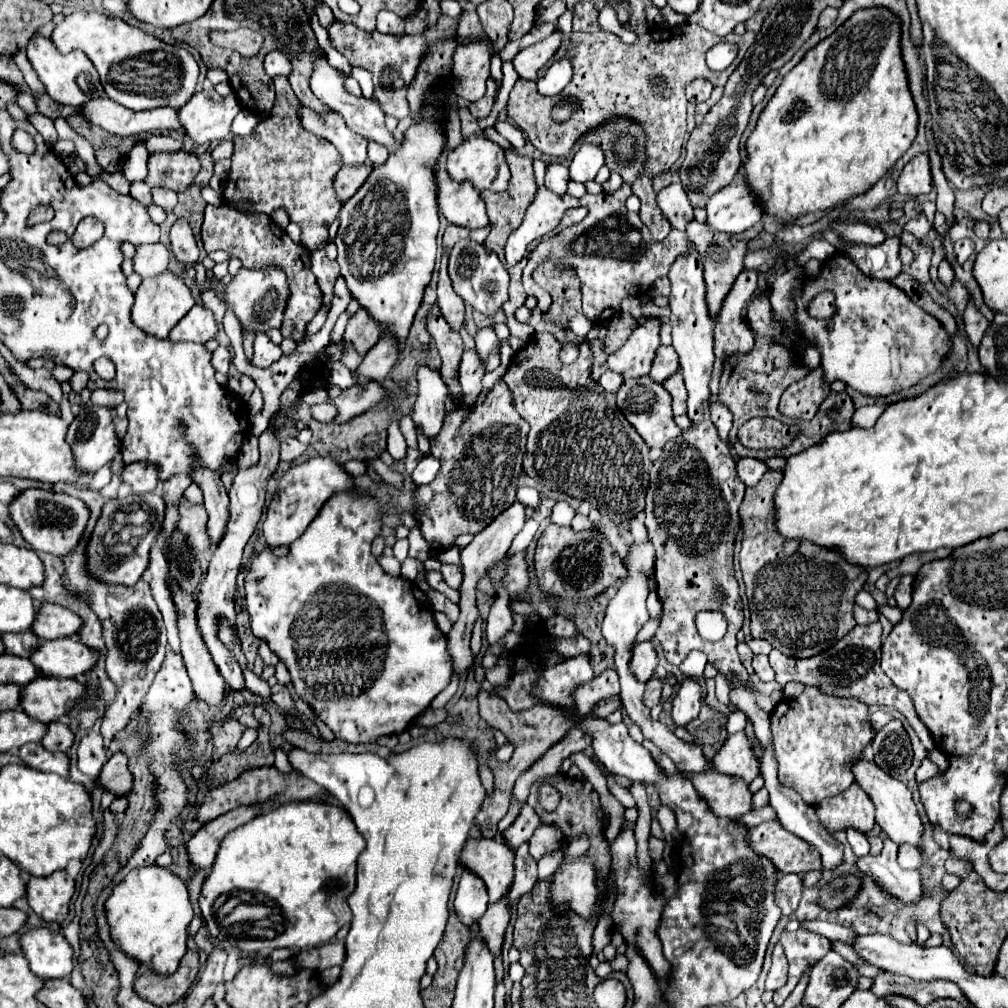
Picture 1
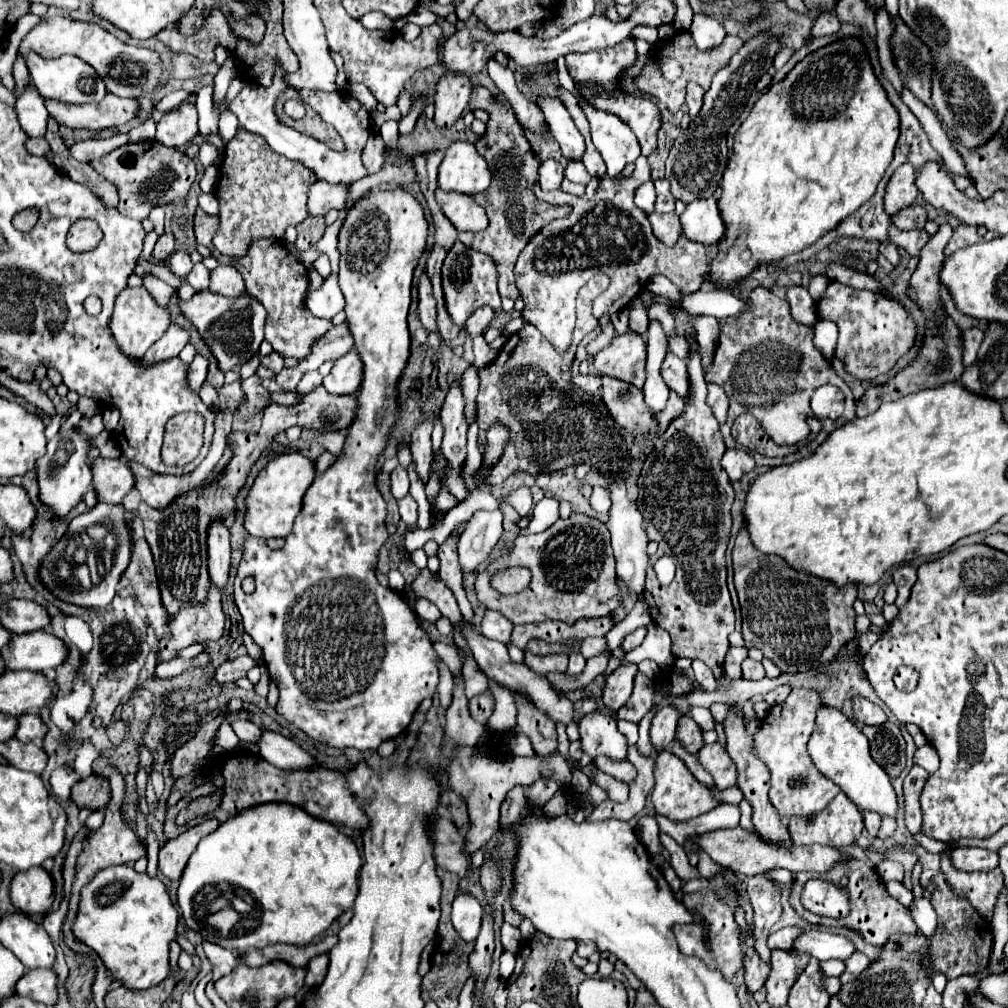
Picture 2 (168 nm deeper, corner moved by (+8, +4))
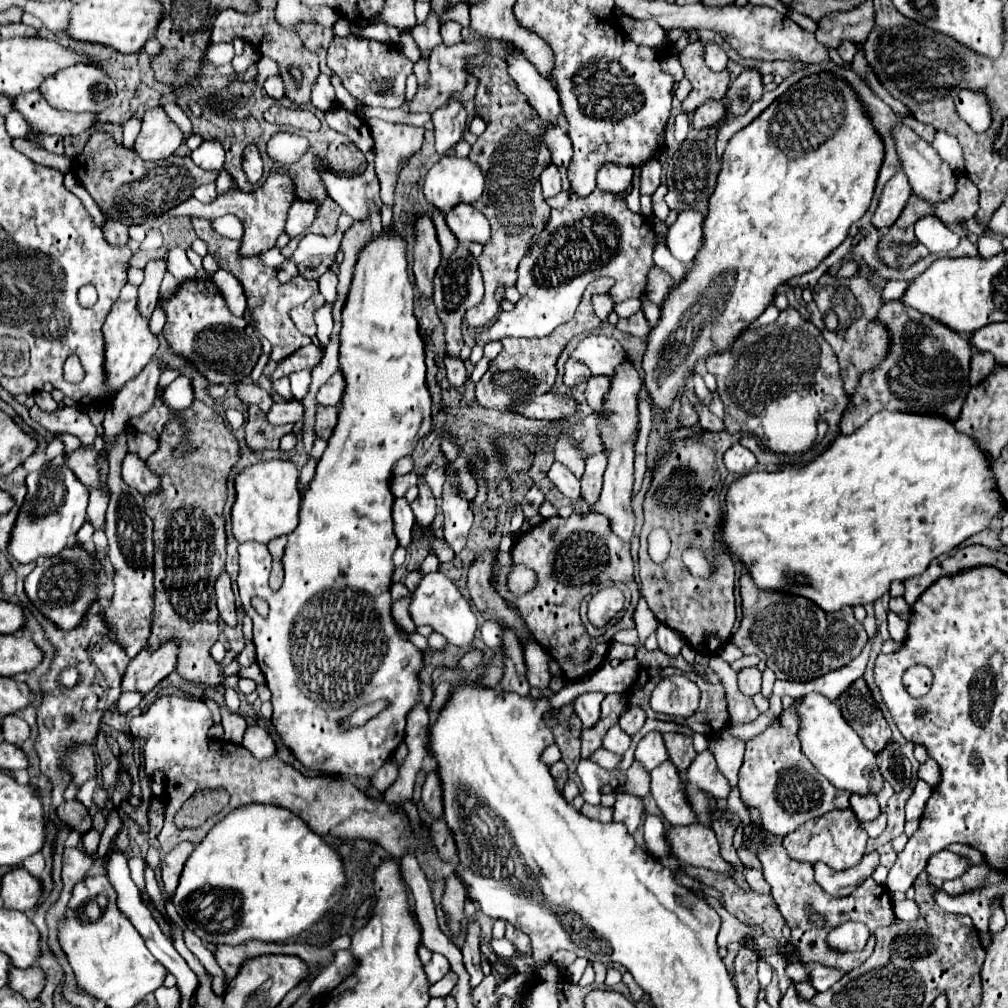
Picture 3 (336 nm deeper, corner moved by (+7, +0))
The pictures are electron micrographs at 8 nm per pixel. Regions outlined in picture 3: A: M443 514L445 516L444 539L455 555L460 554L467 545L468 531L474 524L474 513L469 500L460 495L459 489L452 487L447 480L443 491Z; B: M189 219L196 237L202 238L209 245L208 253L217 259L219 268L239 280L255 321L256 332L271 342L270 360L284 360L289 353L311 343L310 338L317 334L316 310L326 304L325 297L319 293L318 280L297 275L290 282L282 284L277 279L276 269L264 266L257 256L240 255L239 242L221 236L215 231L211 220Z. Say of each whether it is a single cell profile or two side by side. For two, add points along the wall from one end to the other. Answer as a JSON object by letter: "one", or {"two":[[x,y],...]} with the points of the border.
{"A":"one","B":{"two":[[318,293],[300,302],[289,313],[294,325],[302,333],[310,337]]}}

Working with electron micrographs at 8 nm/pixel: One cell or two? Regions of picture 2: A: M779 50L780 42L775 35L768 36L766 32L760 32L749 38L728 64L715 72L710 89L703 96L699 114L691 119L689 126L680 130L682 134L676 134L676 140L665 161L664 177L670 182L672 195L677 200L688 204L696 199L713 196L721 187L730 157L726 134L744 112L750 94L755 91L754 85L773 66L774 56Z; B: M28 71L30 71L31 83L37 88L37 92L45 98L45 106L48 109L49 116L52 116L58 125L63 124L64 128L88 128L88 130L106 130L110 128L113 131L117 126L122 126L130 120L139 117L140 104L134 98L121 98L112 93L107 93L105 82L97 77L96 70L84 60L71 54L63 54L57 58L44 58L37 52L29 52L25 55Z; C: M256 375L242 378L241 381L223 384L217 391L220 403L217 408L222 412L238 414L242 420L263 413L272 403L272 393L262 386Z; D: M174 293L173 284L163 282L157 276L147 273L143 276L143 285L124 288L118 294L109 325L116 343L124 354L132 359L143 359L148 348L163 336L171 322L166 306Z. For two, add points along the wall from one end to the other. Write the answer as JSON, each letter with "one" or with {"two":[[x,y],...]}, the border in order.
{"A":"one","B":{"two":[[106,92],[100,101],[87,103],[60,102],[55,99],[45,101]]},"C":{"two":[[241,381],[240,386],[243,395],[235,411]]},"D":{"two":[[143,284],[143,287],[165,307]]}}

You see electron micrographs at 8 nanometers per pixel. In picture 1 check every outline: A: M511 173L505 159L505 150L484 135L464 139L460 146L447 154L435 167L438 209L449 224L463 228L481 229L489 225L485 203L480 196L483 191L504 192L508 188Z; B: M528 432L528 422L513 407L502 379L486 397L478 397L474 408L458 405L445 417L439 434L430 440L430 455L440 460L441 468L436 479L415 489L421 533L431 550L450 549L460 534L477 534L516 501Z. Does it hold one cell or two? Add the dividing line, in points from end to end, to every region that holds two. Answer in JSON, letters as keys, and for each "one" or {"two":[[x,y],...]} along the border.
{"A":{"two":[[443,163],[445,170],[454,180],[461,182],[467,180],[480,192]]},"B":"one"}

